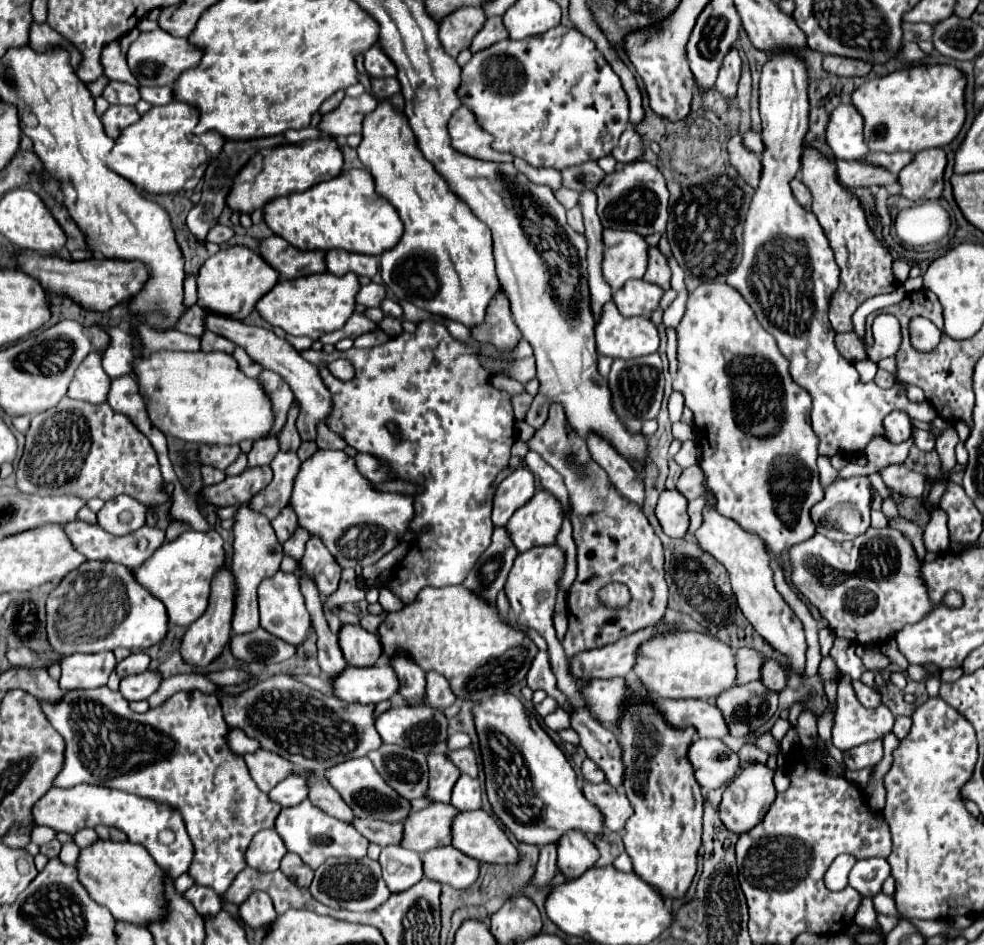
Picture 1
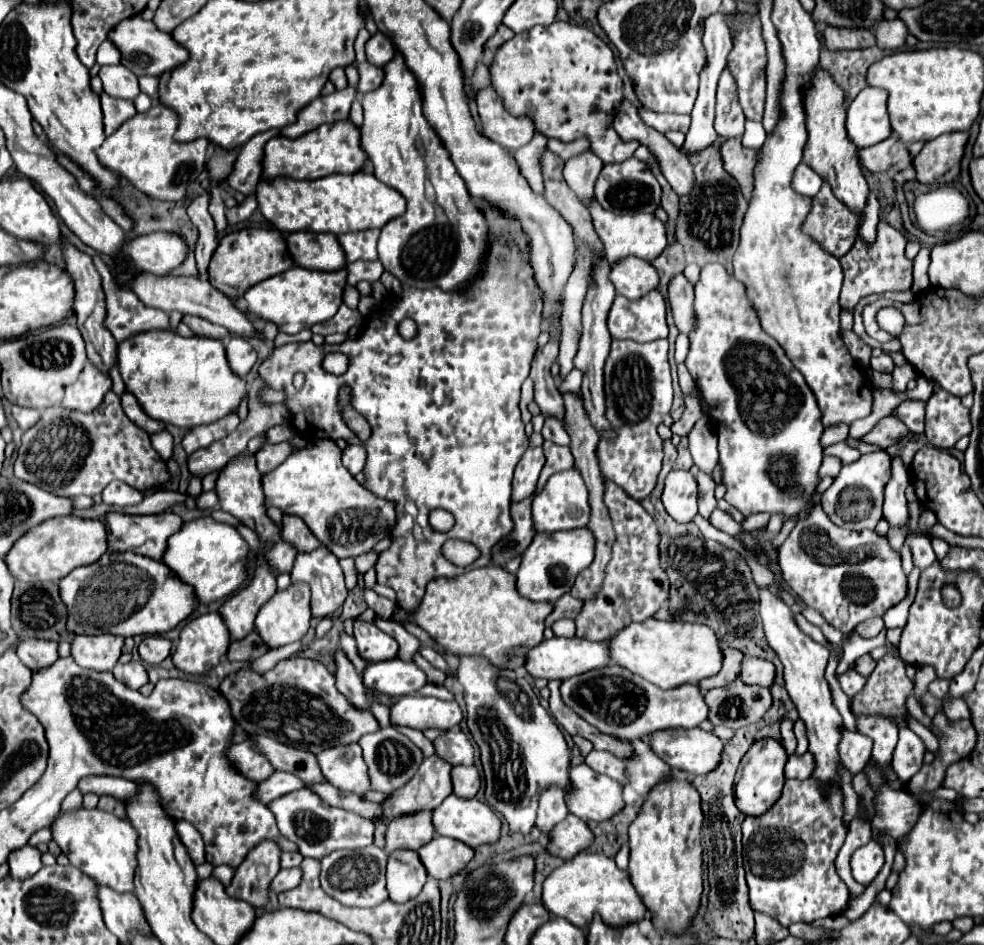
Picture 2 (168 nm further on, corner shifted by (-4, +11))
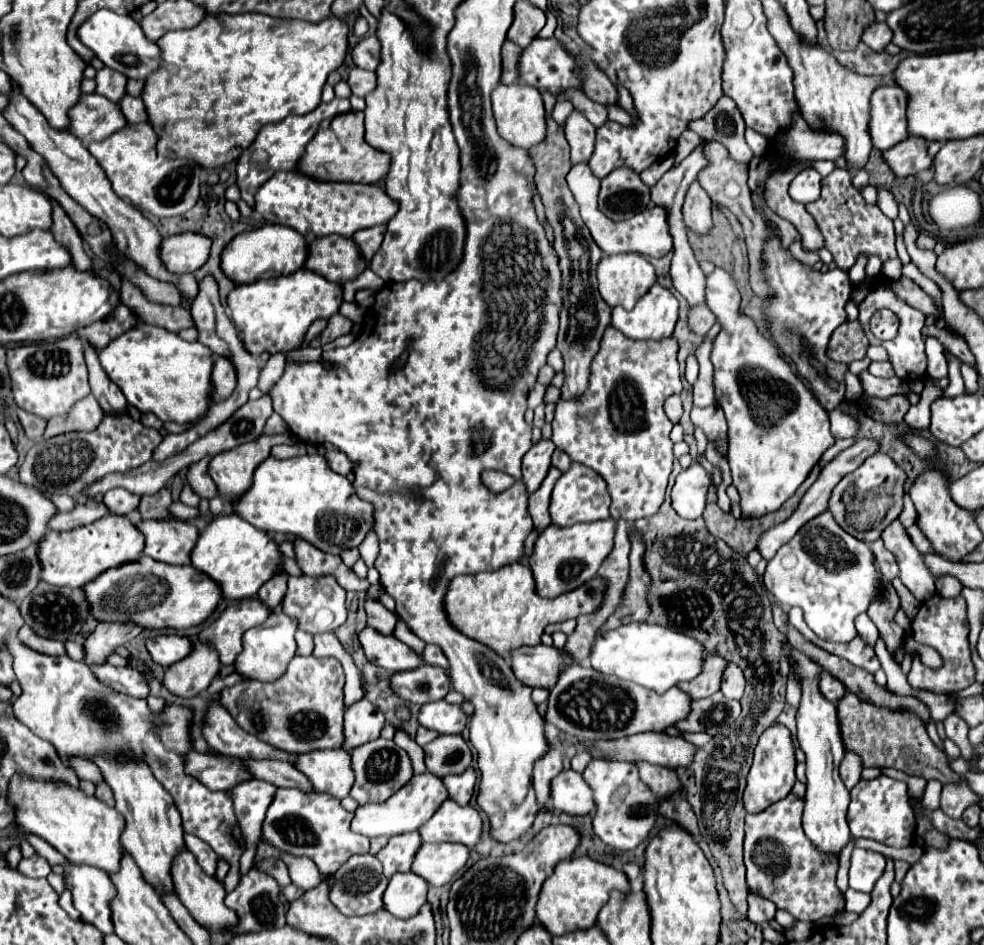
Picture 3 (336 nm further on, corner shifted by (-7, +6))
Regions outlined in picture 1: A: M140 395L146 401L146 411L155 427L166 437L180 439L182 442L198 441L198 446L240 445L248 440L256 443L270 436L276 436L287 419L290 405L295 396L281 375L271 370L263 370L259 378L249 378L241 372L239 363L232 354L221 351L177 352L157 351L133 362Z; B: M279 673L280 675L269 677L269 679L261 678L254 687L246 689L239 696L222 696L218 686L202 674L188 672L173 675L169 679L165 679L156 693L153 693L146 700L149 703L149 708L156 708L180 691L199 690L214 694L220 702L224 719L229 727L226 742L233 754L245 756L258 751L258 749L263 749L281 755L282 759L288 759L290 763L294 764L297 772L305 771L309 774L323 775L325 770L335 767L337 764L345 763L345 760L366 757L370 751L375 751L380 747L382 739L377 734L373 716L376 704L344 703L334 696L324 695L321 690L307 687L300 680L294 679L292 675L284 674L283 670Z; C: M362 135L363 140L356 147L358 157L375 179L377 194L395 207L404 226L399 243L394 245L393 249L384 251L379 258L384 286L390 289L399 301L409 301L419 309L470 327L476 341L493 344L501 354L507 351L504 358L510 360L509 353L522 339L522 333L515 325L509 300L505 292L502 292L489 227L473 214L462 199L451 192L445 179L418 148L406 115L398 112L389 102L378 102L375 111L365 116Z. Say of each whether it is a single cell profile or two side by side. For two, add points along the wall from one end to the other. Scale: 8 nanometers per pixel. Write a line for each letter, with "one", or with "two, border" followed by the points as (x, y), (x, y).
A: two, border (259, 378), (272, 403), (274, 418), (270, 435)
B: two, border (229, 728), (237, 727), (241, 729), (254, 738), (261, 748)
C: two, border (501, 292), (488, 304), (484, 320), (478, 326), (471, 329)

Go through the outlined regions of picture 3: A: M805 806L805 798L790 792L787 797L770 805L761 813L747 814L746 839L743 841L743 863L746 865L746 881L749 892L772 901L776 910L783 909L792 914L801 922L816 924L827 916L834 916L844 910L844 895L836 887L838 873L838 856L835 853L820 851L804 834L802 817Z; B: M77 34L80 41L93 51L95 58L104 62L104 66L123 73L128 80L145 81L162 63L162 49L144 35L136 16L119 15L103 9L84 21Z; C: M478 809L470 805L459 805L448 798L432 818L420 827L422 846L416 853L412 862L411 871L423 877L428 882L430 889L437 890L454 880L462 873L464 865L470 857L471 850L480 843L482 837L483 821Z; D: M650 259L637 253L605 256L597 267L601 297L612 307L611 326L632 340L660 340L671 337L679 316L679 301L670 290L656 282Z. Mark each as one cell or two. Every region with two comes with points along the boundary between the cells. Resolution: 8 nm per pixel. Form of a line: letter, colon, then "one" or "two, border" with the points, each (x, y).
A: one
B: one
C: two, border (422, 842), (459, 842), (465, 844), (470, 850)
D: two, border (656, 283), (629, 310), (625, 310), (618, 305), (612, 308)

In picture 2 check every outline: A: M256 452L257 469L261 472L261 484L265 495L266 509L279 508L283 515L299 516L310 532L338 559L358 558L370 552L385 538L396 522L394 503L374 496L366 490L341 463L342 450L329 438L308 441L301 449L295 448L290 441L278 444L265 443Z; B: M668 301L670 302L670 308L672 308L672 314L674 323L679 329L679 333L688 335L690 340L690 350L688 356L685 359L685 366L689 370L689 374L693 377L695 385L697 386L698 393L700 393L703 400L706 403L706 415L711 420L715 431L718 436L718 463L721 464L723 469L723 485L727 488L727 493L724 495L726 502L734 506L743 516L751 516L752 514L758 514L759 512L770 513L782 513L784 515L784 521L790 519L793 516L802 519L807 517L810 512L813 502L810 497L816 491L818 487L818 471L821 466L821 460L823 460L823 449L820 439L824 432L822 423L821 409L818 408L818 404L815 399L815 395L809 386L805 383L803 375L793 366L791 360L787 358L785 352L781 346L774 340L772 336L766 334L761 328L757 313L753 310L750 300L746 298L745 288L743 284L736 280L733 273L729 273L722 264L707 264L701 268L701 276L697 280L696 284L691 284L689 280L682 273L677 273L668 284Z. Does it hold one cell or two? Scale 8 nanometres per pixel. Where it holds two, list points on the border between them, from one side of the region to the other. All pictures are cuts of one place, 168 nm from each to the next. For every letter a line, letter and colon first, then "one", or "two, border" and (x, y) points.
A: two, border (295, 448), (280, 464), (262, 475)
B: two, border (694, 284), (693, 315), (695, 326), (688, 335)

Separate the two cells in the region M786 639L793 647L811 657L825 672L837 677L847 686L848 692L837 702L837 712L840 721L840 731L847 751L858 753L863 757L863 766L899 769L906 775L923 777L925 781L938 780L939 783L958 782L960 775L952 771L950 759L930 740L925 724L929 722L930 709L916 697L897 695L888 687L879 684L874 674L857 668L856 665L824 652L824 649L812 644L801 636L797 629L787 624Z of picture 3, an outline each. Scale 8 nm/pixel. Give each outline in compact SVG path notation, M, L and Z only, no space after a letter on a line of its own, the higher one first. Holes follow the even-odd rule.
M787 624L786 628L786 639L792 644L793 647L805 653L808 657L811 657L812 661L816 661L818 665L822 665L825 672L830 673L832 677L837 677L840 681L843 681L844 685L847 686L848 692L857 693L860 697L867 699L867 701L872 701L873 704L889 707L889 709L909 709L912 713L918 715L924 722L929 722L930 717L930 709L928 709L928 705L925 705L920 699L916 699L916 697L897 695L893 693L888 687L883 684L879 684L875 678L874 674L866 672L864 669L857 668L856 665L852 665L852 663L838 657L836 655L832 655L832 653L824 652L824 649L817 647L812 644L811 641L805 639L804 636L801 636L797 629L793 628L791 624Z
M846 692L837 702L840 731L847 751L863 757L863 766L899 769L906 775L923 777L925 781L938 780L939 783L958 782L960 775L952 771L950 759L930 740L926 722L909 709L889 709L873 704L857 693Z

